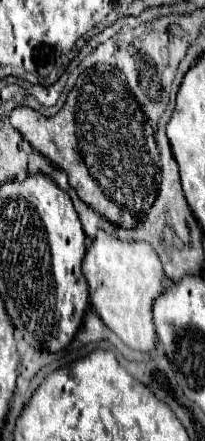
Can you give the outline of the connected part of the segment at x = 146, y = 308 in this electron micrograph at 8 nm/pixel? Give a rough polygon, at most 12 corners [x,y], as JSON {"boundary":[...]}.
{"boundary":[[98,229],[90,305],[130,349],[152,351],[164,291],[154,247]]}

